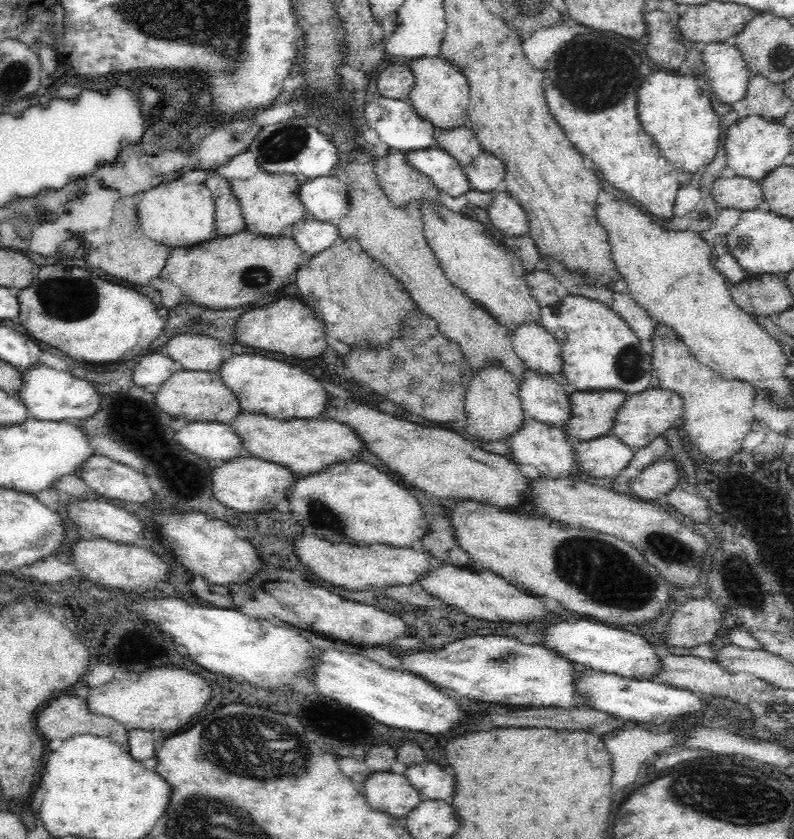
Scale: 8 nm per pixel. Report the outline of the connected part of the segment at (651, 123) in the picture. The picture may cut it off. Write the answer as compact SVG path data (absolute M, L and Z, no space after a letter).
M664 72L646 76L638 90L637 110L642 128L654 138L676 174L694 174L700 166L707 167L714 160L722 129L717 112L710 104L710 96L698 87L696 78L670 76Z

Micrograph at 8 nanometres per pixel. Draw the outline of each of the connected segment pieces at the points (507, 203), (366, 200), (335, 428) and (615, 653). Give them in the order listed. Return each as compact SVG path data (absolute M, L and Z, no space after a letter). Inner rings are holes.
M503 188L494 193L494 200L486 211L494 227L506 234L508 241L518 236L528 235L529 222L526 211Z
M357 159L348 164L344 172L344 177L350 178L352 182L352 188L347 191L354 196L350 196L350 210L338 222L340 238L355 237L374 260L383 264L406 287L420 310L436 321L439 331L448 340L459 344L471 370L476 372L476 368L486 362L498 360L519 383L526 372L526 366L514 352L507 329L447 279L425 239L420 204L416 201L404 205L392 204L385 192L382 192L372 163Z
M242 412L238 417L234 417L229 422L229 427L240 437L241 450L247 452L247 456L260 458L274 464L280 464L288 468L295 475L308 476L309 473L320 472L336 464L345 461L358 460L358 454L364 452L364 444L360 442L360 437L356 436L346 424L340 424L334 420L324 418L313 420L291 419L288 421L276 420L274 417L266 417L256 413Z
M581 619L580 622L556 622L544 630L544 644L548 649L556 650L556 654L564 655L564 658L576 665L584 664L594 671L600 670L634 680L654 681L654 676L660 672L660 657L642 636L616 630L615 626L604 626L604 622L594 624L588 622L588 619Z

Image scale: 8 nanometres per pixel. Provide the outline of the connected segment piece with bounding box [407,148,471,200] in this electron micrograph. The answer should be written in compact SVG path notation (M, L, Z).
M418 149L408 151L407 163L418 172L433 180L433 183L453 200L463 198L471 187L462 173L463 167L455 157L442 149Z

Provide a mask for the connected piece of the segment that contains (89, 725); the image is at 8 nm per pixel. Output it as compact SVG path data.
M62 695L50 702L36 718L36 724L48 740L68 740L77 734L91 734L98 737L113 737L116 721L112 717L92 714L84 697Z

